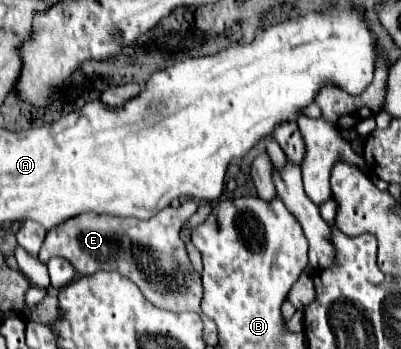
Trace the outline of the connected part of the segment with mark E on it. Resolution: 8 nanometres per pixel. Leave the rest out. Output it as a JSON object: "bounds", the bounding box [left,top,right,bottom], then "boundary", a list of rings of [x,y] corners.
{"bounds":[39,200,201,316],"boundary":[[[185,200],[179,208],[163,208],[149,220],[139,220],[133,216],[95,216],[93,212],[81,214],[47,232],[39,260],[47,264],[53,256],[63,256],[77,268],[77,274],[81,276],[89,276],[99,270],[121,272],[139,286],[151,304],[171,312],[189,310],[201,316],[201,278],[191,270],[187,250],[179,238],[181,226],[191,214],[195,214],[195,210],[197,202]]]}

